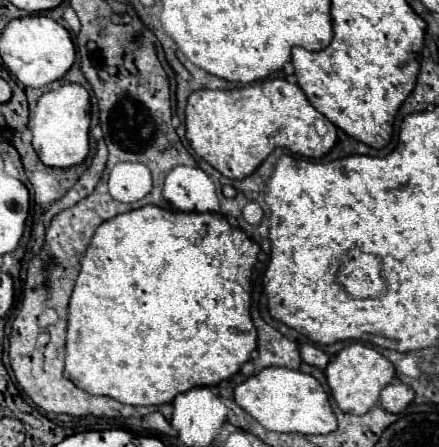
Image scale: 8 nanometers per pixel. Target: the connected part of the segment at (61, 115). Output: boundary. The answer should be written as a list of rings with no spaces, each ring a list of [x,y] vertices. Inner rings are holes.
[[[62,84],[58,90],[48,90],[40,96],[36,116],[32,120],[32,146],[38,158],[52,168],[70,168],[80,164],[88,154],[90,128],[90,96],[80,84]]]

